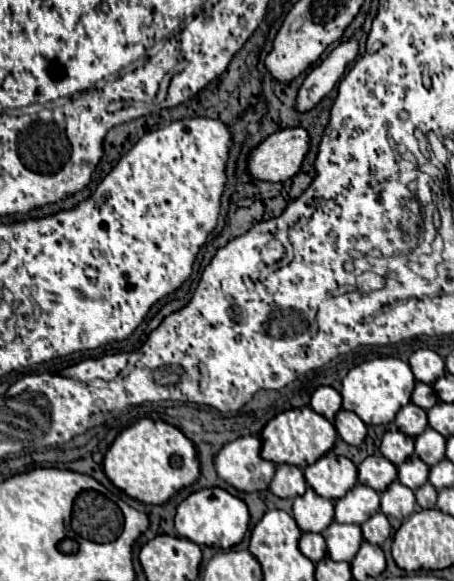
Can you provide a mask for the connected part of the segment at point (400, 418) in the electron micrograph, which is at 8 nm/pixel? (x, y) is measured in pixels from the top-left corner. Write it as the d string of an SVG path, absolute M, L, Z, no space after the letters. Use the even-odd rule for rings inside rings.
M411 402L397 412L395 424L403 434L407 434L411 438L417 438L427 428L427 412Z

